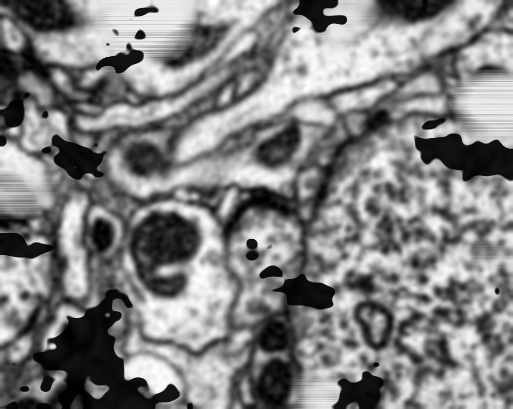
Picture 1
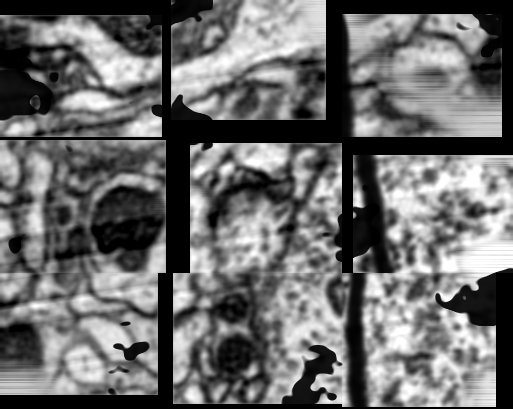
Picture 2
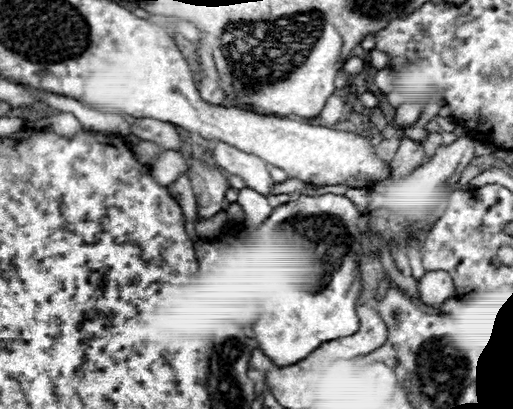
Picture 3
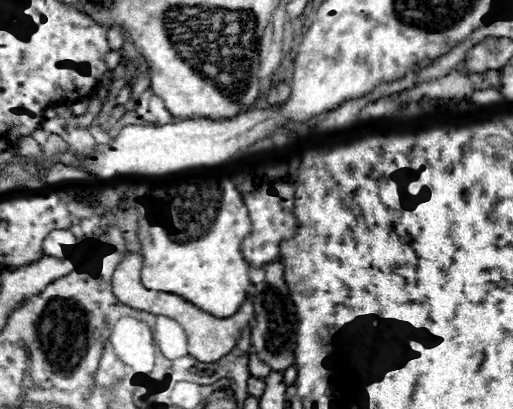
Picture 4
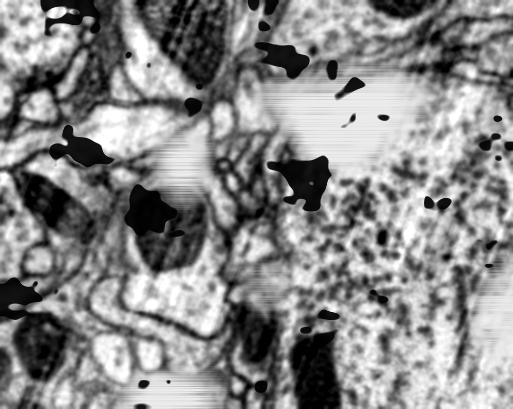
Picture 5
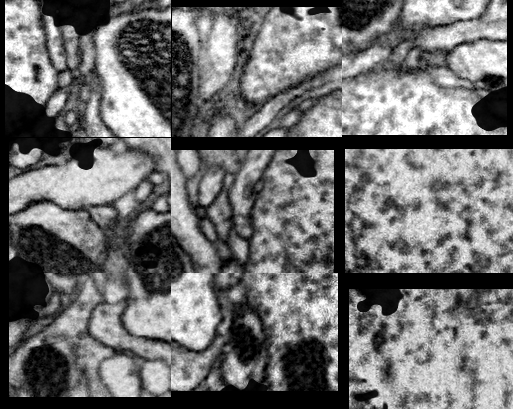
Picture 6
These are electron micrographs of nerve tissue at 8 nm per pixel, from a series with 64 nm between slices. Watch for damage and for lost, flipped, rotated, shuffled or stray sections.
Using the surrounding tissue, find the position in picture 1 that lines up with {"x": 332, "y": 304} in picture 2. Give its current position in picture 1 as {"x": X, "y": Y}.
{"x": 361, "y": 333}

